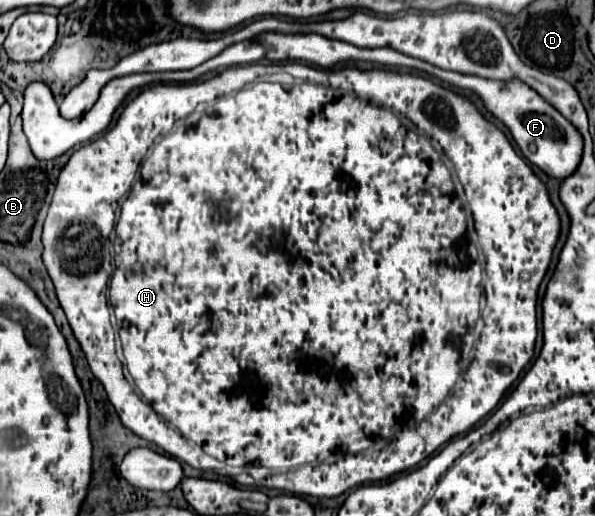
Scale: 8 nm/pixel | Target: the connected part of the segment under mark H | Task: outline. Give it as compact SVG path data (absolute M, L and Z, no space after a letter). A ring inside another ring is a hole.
M300 62L300 63L288 63L288 65L268 65L268 66L267 66L267 65L263 65L263 64L259 64L259 63L256 63L256 64L248 64L248 65L244 65L244 66L243 66L243 65L240 65L240 66L233 66L233 67L230 67L230 69L225 69L225 70L223 70L223 71L222 71L222 72L220 72L220 73L218 73L218 74L216 74L216 77L212 77L212 79L208 79L208 81L202 81L202 80L199 80L199 81L194 81L194 82L190 82L190 83L156 83L156 84L155 84L155 83L154 83L154 84L152 84L152 85L150 85L150 86L147 86L147 87L145 87L145 88L144 88L144 89L142 89L142 90L141 90L141 91L140 91L140 95L138 95L138 97L136 97L136 99L132 99L132 101L130 101L130 103L128 103L128 105L126 105L126 109L124 109L124 111L122 111L122 115L120 115L120 119L118 119L118 121L116 121L116 125L114 125L114 127L112 127L112 129L110 129L110 131L108 131L108 133L104 133L104 135L102 135L102 137L98 137L98 139L94 139L94 141L90 141L90 143L88 143L88 147L86 147L86 145L82 145L82 147L80 147L80 149L78 149L78 151L74 151L74 153L72 153L72 157L70 157L70 159L68 159L68 163L66 163L66 165L64 165L64 169L62 169L62 171L60 171L60 177L58 177L58 185L56 185L56 191L54 191L54 199L52 199L52 203L50 203L50 209L48 209L48 215L47 215L47 217L46 217L46 221L45 221L45 223L44 223L44 235L42 235L42 245L44 245L44 263L46 263L46 269L48 269L48 273L50 273L50 277L52 277L52 281L54 281L54 287L56 287L56 295L58 295L58 301L60 301L60 305L62 305L62 309L64 309L64 313L66 313L66 317L68 317L68 323L70 323L70 327L72 327L72 331L74 331L74 337L76 337L76 339L78 339L78 343L80 343L80 347L82 347L82 351L84 351L84 355L86 355L86 361L88 361L88 365L90 365L90 369L92 369L92 373L94 373L94 375L96 375L96 379L98 379L98 381L100 381L100 383L102 383L102 385L104 385L104 389L106 389L106 395L108 395L108 399L110 399L110 403L112 403L112 405L114 405L114 409L116 409L116 413L118 413L118 415L120 415L120 419L122 419L122 423L124 423L124 425L126 425L126 427L128 427L128 429L130 429L130 431L134 431L134 433L136 433L136 435L138 435L138 437L142 437L142 439L146 439L146 441L152 441L152 443L156 443L156 445L158 445L158 447L160 447L160 449L164 449L164 451L166 451L166 453L168 453L168 455L172 455L172 457L176 457L176 459L178 459L178 460L179 460L179 461L181 461L181 462L184 462L184 463L186 463L186 464L188 464L188 465L192 465L192 467L200 467L200 469L201 469L201 470L204 470L204 471L207 471L207 470L209 470L209 469L214 469L214 467L210 467L210 465L204 465L204 463L206 463L206 457L208 457L208 459L216 459L216 461L220 461L220 463L222 463L222 465L230 465L230 467L244 467L244 465L248 465L248 463L250 463L250 465L258 465L258 467L268 467L268 469L272 469L272 473L270 473L270 475L268 475L268 477L266 477L266 479L262 479L262 481L260 481L260 485L262 485L262 487L270 487L270 489L282 489L282 491L290 491L290 493L294 493L294 495L314 495L314 497L336 497L336 495L342 495L342 493L344 493L344 491L348 491L348 489L354 489L354 487L358 487L358 485L360 485L360 483L370 483L370 481L386 481L386 479L388 479L388 477L392 477L392 475L396 475L396 473L400 473L400 471L406 471L406 469L410 469L410 467L414 467L414 465L418 465L418 463L420 463L420 461L422 461L422 459L426 459L426 457L428 457L428 455L432 455L432 453L434 453L434 451L436 451L436 449L438 449L438 447L440 447L440 445L444 445L444 443L446 443L446 441L450 441L450 439L452 439L452 437L454 437L454 435L460 435L460 433L464 433L464 431L468 431L468 429L470 429L470 427L472 427L472 425L476 425L476 423L478 423L478 421L480 421L480 419L482 419L482 417L484 417L484 415L488 415L488 413L490 413L490 411L492 411L492 409L494 409L494 407L496 407L496 405L498 405L498 401L500 401L500 399L502 399L502 395L504 395L504 391L506 391L506 389L508 389L508 387L510 387L510 385L512 385L512 383L514 383L514 381L516 381L516 379L518 379L518 377L520 377L520 373L522 373L522 369L524 369L524 367L526 367L526 365L528 365L528 363L530 363L530 359L532 359L532 357L534 357L534 345L536 345L536 331L538 331L538 327L536 327L536 299L538 299L538 287L540 287L540 281L542 281L542 277L544 277L544 273L546 273L546 269L548 269L548 263L550 263L550 255L552 255L552 249L554 249L554 245L556 245L556 239L558 239L558 233L560 233L560 219L558 219L558 213L556 213L556 209L554 209L554 205L552 205L552 203L550 203L550 197L548 197L548 193L546 193L546 187L544 187L544 183L542 183L542 181L540 181L540 179L538 179L538 177L536 177L536 175L534 175L534 173L532 173L532 169L530 169L530 167L528 167L528 163L526 163L526 161L524 161L524 159L522 159L522 157L520 157L520 155L518 155L518 153L516 153L516 151L514 151L514 147L512 147L512 144L511 144L511 142L510 142L510 140L509 140L509 139L506 139L506 135L504 135L504 133L502 133L502 131L500 131L500 129L498 129L498 127L494 127L494 125L492 125L492 123L490 123L490 121L486 121L486 119L484 119L484 117L482 117L482 113L480 113L480 111L478 111L478 109L476 109L476 107L474 107L474 105L472 105L472 103L470 103L470 101L468 101L468 99L464 99L464 97L462 97L462 95L456 95L456 93L452 93L452 91L450 91L450 89L444 89L444 87L442 87L442 85L438 85L438 83L434 83L434 81L430 81L430 79L424 79L424 77L420 77L420 75L408 75L408 73L390 73L390 71L382 71L382 69L372 69L372 71L360 71L360 69L338 69L338 71L322 71L322 69L316 69L316 67L308 67L308 65L305 65L305 64L306 64L306 63L302 63L302 62ZM448 163L452 163L452 165L454 165L454 169L456 169L456 175L458 175L458 177L460 177L460 183L462 183L462 187L463 187L463 191L461 191L461 192L462 192L462 193L461 193L461 197L462 197L462 200L463 200L463 202L465 202L465 203L464 203L464 204L465 204L465 209L466 209L466 212L467 212L467 215L468 215L468 214L470 214L470 219L467 219L467 221L466 221L466 217L465 217L465 210L464 210L464 205L462 205L462 201L460 201L460 199L458 199L458 197L456 197L456 193L457 193L457 194L460 194L460 191L454 191L454 182L453 182L453 178L452 178L452 170L451 170L451 167L450 167L450 164L448 164ZM124 195L128 195L128 197L126 197L126 201L124 201L124 205L122 205L122 215L120 215L120 221L118 221L118 225L116 225L116 239L114 239L114 267L112 267L112 259L110 259L110 247L112 247L112 243L110 243L110 233L112 233L112 227L114 227L114 215L116 215L116 207L118 207L118 201L120 201L120 199L122 199L122 197L124 197ZM446 195L450 195L450 215L446 215Z

